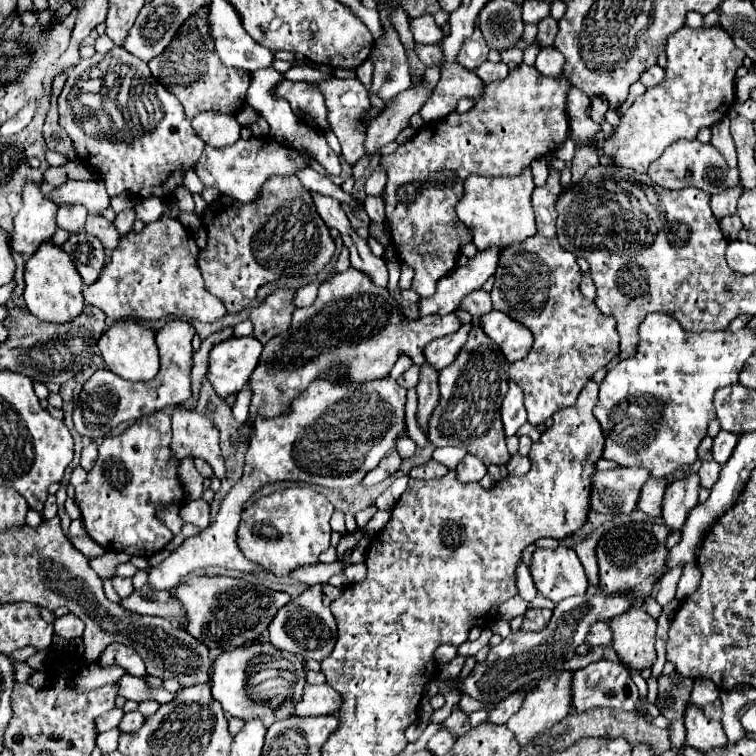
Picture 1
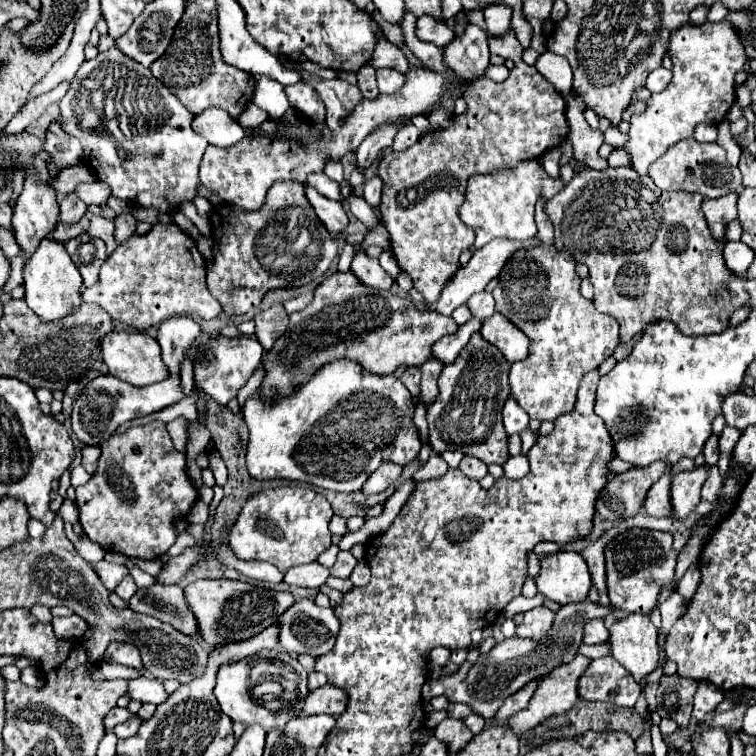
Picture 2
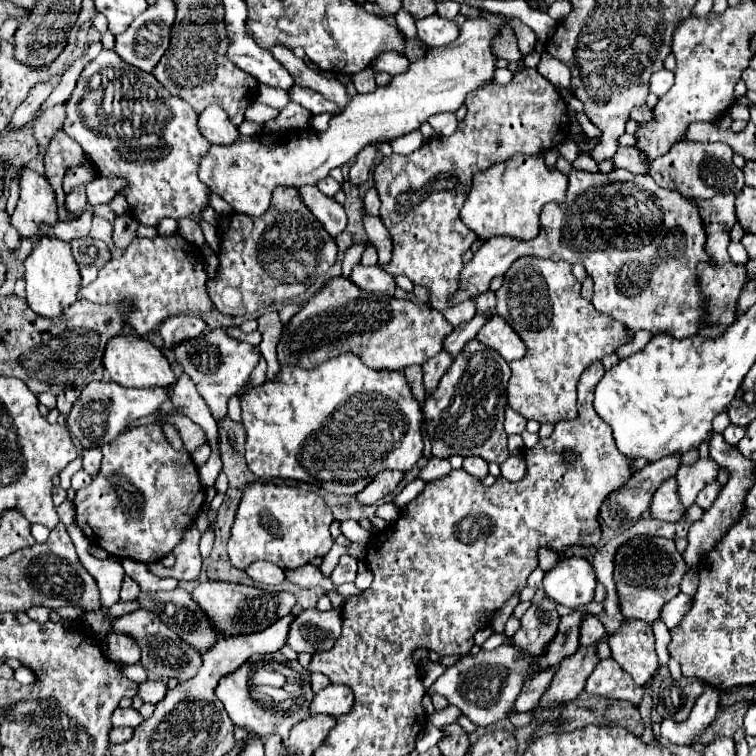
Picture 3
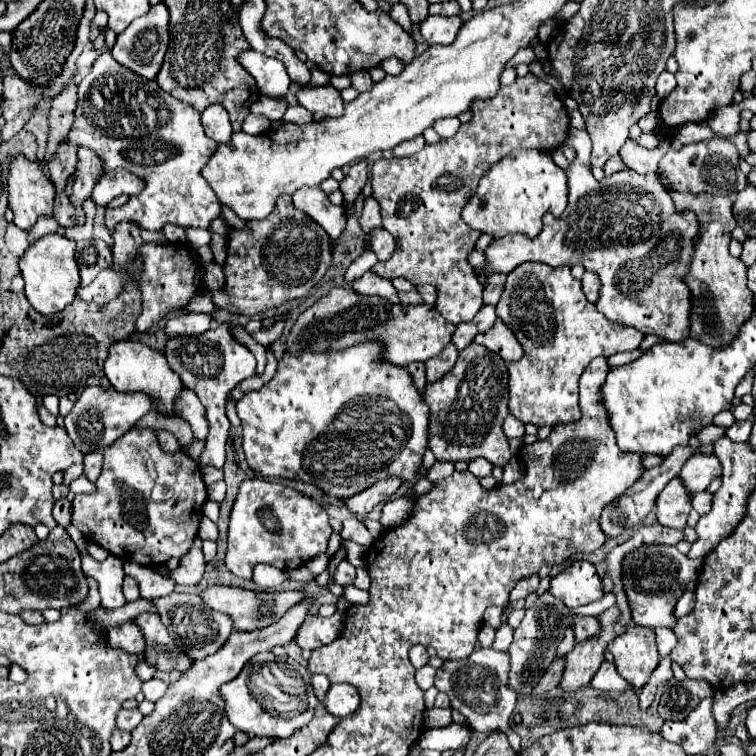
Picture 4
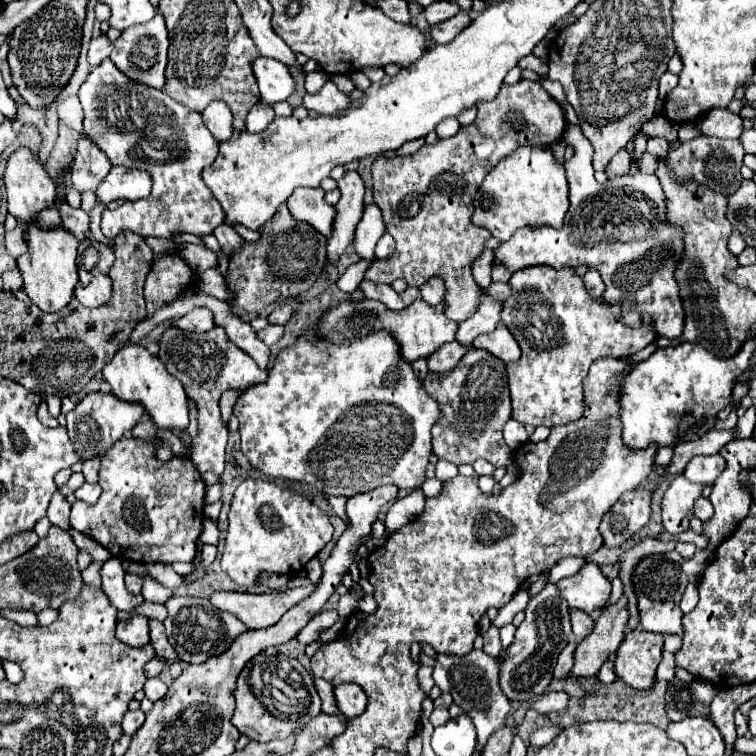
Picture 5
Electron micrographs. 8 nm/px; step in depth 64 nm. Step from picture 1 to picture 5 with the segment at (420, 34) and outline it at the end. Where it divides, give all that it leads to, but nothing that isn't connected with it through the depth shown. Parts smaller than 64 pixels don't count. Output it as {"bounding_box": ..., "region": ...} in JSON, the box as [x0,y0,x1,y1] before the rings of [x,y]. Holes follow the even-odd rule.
{"bounding_box":[428,12,472,44],"region":[[[460,12],[460,14],[456,14],[454,18],[450,18],[446,22],[430,26],[428,34],[430,34],[434,44],[448,44],[460,34],[460,30],[464,30],[464,26],[468,26],[468,22],[472,22],[470,16],[466,12]]]}

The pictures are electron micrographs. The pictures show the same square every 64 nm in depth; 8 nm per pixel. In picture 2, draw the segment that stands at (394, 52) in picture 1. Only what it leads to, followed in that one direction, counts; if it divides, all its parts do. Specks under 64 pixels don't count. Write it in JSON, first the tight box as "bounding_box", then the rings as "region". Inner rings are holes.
{"bounding_box":[376,68,404,94],"region":[[[388,68],[378,70],[378,72],[376,72],[376,80],[378,80],[378,90],[380,90],[380,92],[386,92],[386,94],[396,92],[396,90],[404,84],[404,76],[402,76],[400,72],[388,70]]]}

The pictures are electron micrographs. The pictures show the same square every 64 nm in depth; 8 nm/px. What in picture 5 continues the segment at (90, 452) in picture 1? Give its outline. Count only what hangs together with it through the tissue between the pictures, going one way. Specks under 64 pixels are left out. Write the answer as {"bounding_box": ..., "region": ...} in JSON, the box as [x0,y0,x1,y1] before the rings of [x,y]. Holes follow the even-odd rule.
{"bounding_box":[82,458,100,484],"region":[[[92,458],[92,460],[86,460],[84,462],[82,474],[84,474],[86,482],[90,482],[90,484],[96,484],[98,482],[98,468],[100,468],[100,460],[98,458]]]}

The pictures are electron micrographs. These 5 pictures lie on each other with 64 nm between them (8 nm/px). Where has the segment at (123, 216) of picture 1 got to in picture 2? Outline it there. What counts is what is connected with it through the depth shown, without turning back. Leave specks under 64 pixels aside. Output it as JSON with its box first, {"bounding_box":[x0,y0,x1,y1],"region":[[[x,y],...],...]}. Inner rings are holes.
{"bounding_box":[114,214,138,244],"region":[[[120,214],[120,216],[114,218],[114,224],[116,224],[116,234],[114,234],[114,238],[116,238],[118,244],[126,242],[126,240],[136,232],[136,222],[138,222],[138,220],[136,220],[132,214]]]}

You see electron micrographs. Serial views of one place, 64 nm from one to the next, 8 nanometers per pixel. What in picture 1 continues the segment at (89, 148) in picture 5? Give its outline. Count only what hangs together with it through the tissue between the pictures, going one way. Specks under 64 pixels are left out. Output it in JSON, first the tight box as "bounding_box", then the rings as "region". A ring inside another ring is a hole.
{"bounding_box":[56,206,88,232],"region":[[[60,206],[56,224],[58,224],[58,228],[80,232],[84,228],[86,216],[88,216],[88,212],[84,210],[84,206]]]}

